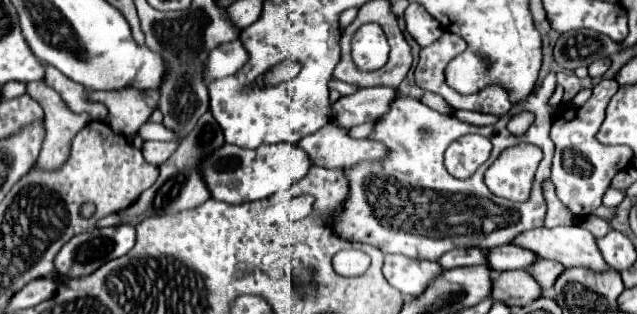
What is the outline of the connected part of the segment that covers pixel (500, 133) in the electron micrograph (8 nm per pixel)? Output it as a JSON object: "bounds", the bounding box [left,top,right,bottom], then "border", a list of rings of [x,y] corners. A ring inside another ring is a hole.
{"bounds":[334,72,558,262],"border":[[[550,72],[526,100],[516,102],[512,110],[492,126],[472,126],[458,120],[456,116],[444,116],[410,96],[400,96],[398,100],[394,100],[392,110],[376,122],[376,128],[370,134],[370,138],[386,144],[392,152],[384,162],[358,164],[350,172],[346,172],[346,178],[350,180],[350,196],[344,210],[334,216],[336,232],[348,240],[374,244],[388,254],[404,254],[414,260],[438,262],[442,254],[454,248],[502,246],[510,244],[518,234],[526,230],[540,228],[548,210],[542,184],[550,178],[550,162],[554,154],[554,142],[548,136],[552,116],[554,112],[558,112],[558,106],[550,106],[554,86],[556,74]],[[526,110],[536,116],[534,124],[528,128],[526,134],[512,136],[506,130],[510,116]],[[472,132],[488,136],[494,148],[489,159],[478,168],[472,178],[458,180],[450,176],[444,168],[444,150],[450,146],[452,136],[464,136]],[[522,142],[538,146],[544,152],[544,158],[536,172],[534,192],[530,200],[526,204],[512,204],[504,198],[494,196],[484,186],[484,174],[502,150]]]}

